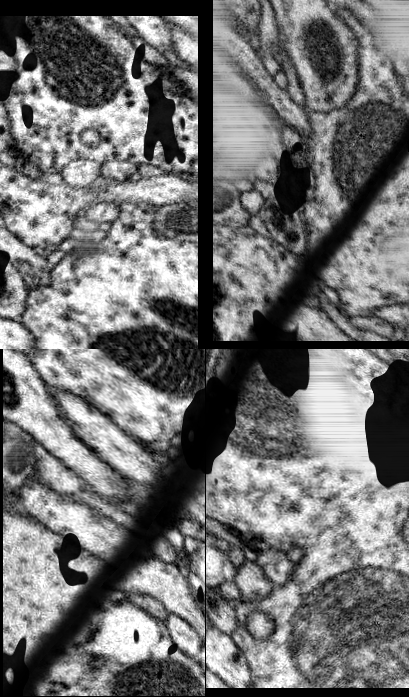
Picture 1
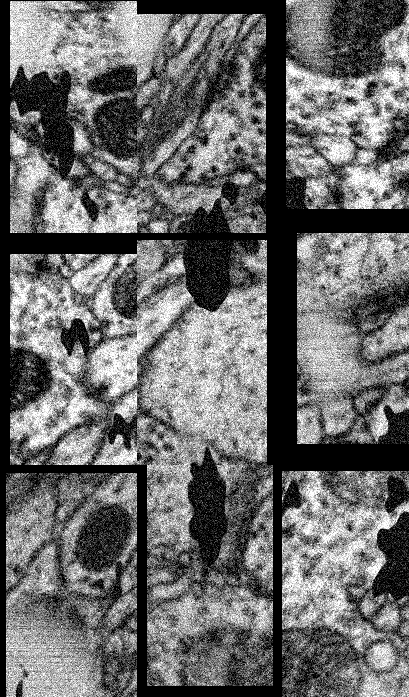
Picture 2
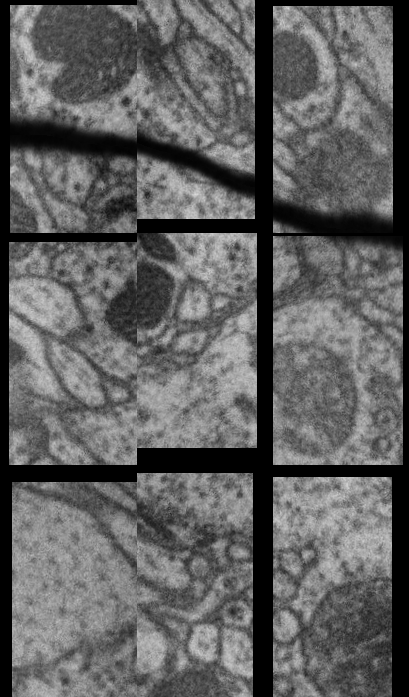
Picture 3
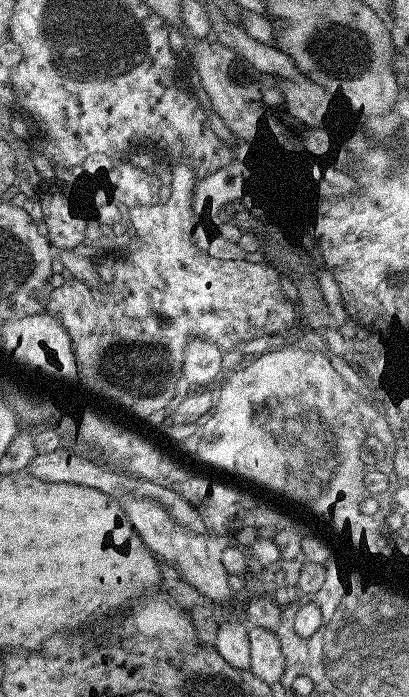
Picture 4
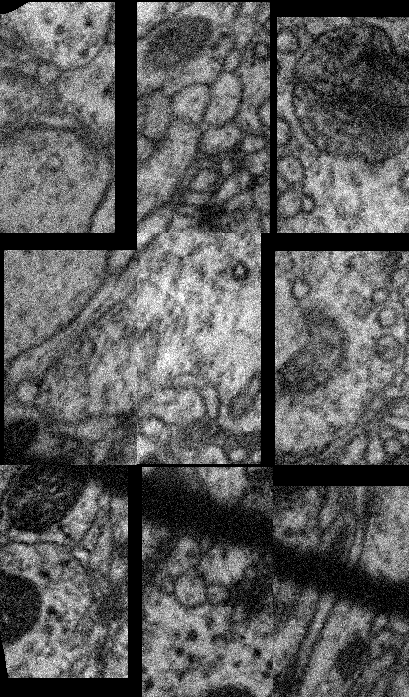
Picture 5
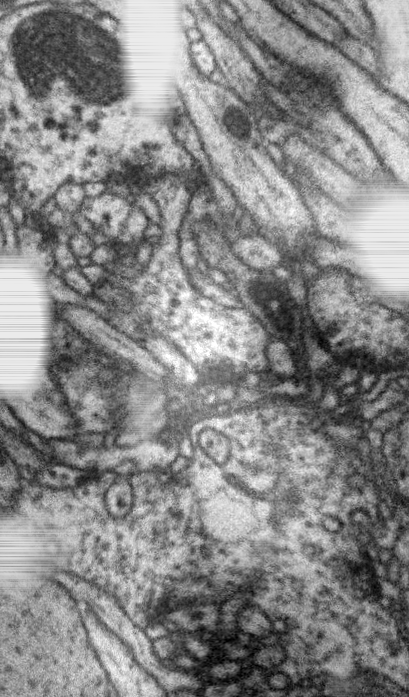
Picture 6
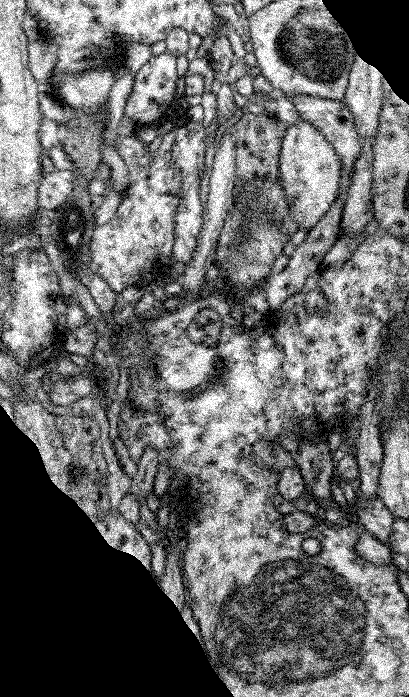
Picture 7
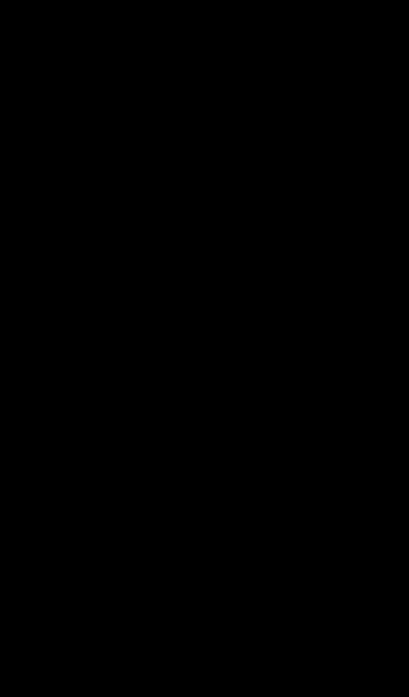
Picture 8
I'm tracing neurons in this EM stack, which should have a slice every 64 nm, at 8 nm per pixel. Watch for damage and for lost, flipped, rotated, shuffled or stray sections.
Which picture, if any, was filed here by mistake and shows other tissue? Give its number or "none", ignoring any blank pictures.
none

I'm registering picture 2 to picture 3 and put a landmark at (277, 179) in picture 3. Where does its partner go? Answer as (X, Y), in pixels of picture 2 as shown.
(109, 648)

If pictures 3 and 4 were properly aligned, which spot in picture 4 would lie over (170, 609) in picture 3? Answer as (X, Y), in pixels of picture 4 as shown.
(199, 594)

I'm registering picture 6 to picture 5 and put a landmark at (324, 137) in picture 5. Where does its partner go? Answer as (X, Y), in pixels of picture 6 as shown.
(307, 691)

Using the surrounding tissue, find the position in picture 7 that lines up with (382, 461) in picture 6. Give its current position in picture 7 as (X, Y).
(104, 433)

